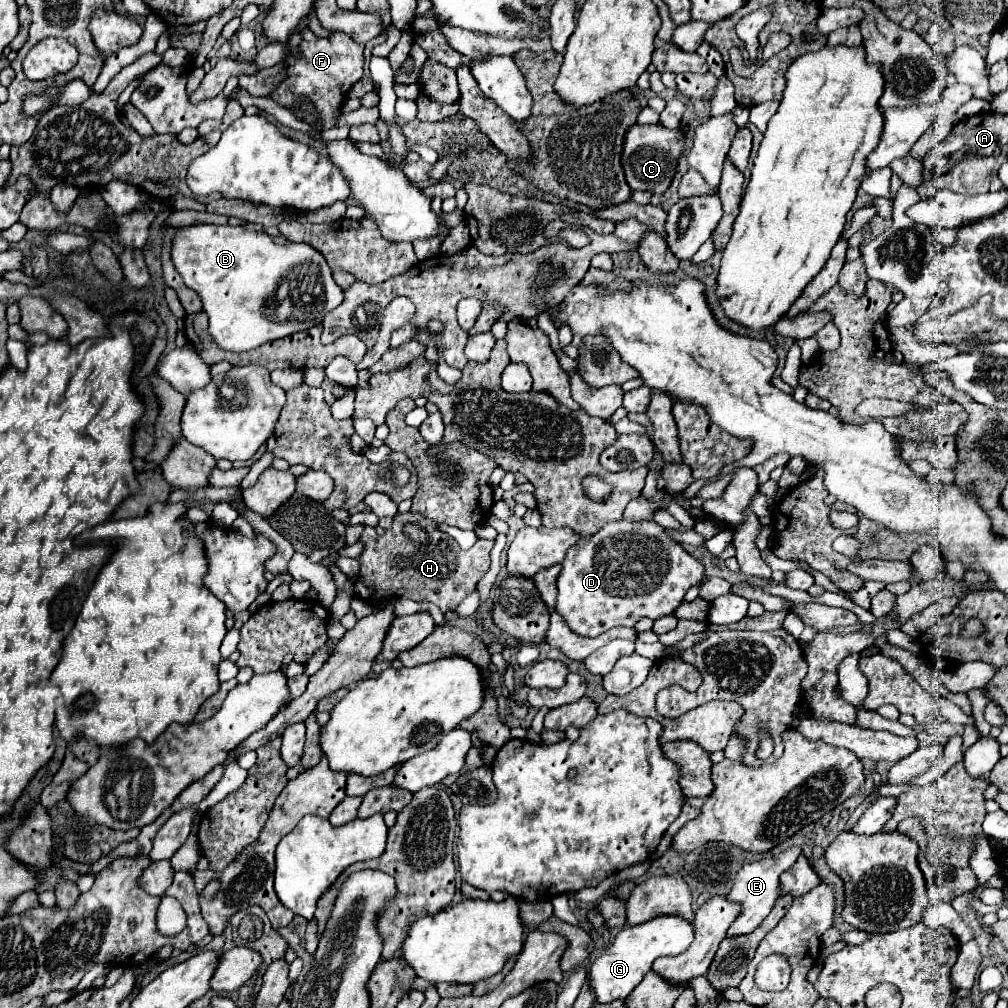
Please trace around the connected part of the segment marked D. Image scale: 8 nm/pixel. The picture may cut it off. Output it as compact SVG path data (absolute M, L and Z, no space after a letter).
M620 520L602 526L596 534L584 536L576 542L576 546L568 548L558 576L556 612L574 634L596 638L614 626L634 626L640 618L658 620L672 614L682 604L684 594L704 580L704 564L688 554L660 524Z

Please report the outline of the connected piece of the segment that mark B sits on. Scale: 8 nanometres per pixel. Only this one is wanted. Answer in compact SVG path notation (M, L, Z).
M192 224L176 230L170 252L172 264L184 284L202 298L204 312L210 320L210 334L216 338L220 348L228 352L254 350L266 342L318 326L324 314L340 306L344 300L342 288L334 282L324 256L312 246L290 242L284 236L270 236L242 226Z

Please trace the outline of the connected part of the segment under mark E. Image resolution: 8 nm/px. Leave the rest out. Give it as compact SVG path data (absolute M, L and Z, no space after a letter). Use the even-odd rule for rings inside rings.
M786 850L784 854L776 856L776 858L762 858L762 860L756 860L756 862L750 862L750 864L744 864L740 868L740 872L736 874L736 880L734 880L734 886L732 890L728 892L728 900L730 902L738 902L740 904L740 914L738 918L732 922L732 926L728 928L728 934L726 938L734 938L734 936L740 936L740 934L750 934L754 932L760 922L770 914L776 898L778 898L778 882L780 882L780 874L784 870L788 870L796 858L800 856L800 850Z

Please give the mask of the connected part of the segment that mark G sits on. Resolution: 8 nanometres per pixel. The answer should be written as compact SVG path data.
M664 916L656 918L652 922L644 922L640 926L624 926L614 942L594 960L594 964L588 968L588 978L590 978L590 990L600 1004L614 1002L618 998L626 998L650 972L650 966L656 958L660 956L670 956L670 954L680 954L686 950L692 942L692 924L684 922L684 918L674 918L674 916Z

